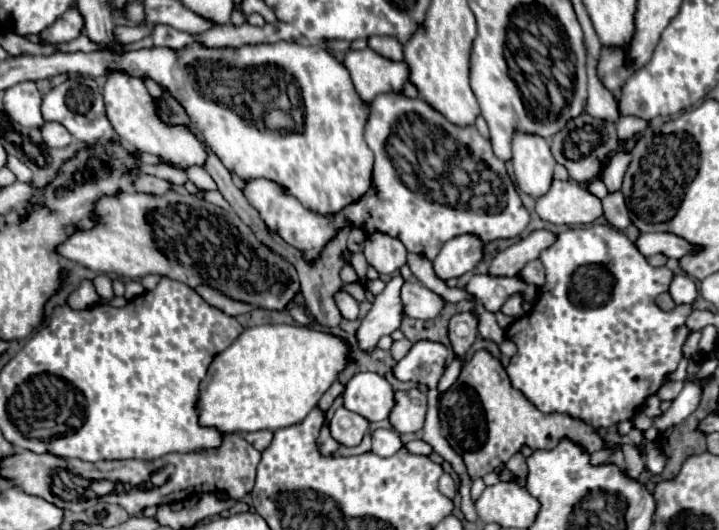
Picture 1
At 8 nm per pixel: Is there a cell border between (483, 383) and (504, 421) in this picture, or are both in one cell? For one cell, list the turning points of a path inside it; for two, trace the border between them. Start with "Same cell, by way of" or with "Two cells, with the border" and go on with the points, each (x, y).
Same cell, by way of (495, 401)

